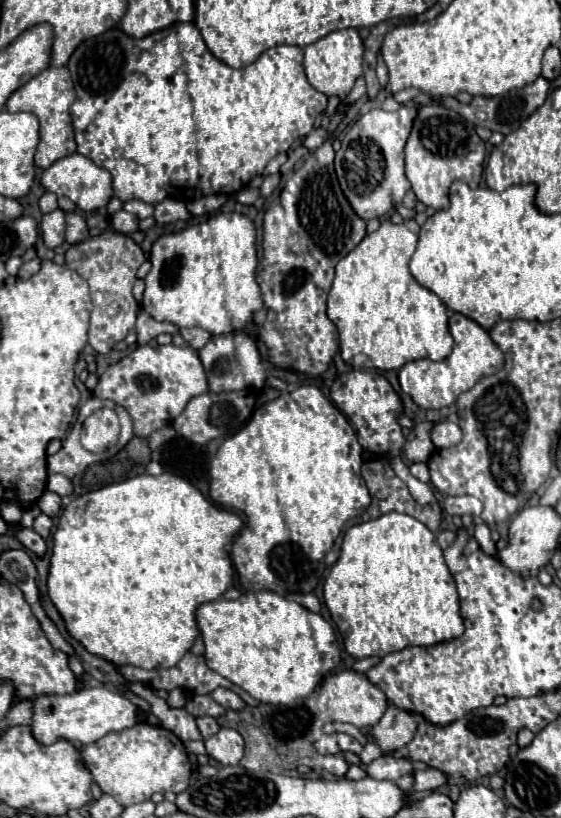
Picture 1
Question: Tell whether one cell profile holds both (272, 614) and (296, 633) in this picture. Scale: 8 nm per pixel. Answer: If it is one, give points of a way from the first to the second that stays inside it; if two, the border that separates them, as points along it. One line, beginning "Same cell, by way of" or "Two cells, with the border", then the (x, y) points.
Same cell, by way of (283, 626)

